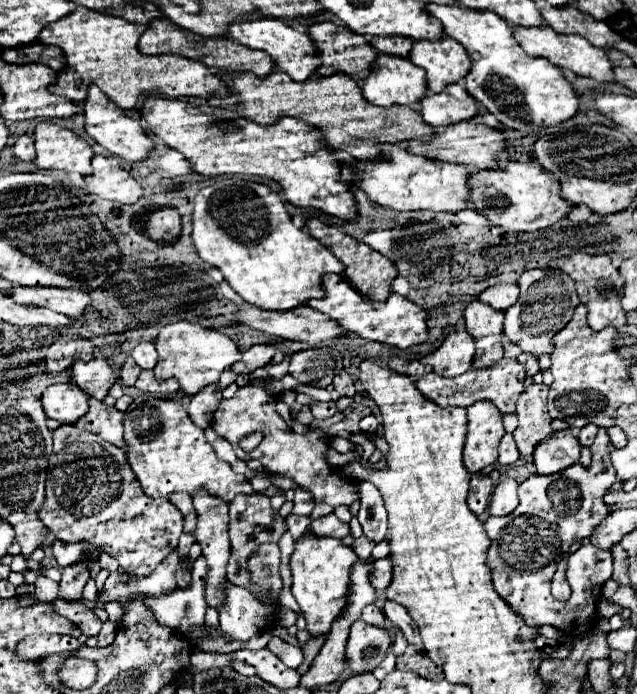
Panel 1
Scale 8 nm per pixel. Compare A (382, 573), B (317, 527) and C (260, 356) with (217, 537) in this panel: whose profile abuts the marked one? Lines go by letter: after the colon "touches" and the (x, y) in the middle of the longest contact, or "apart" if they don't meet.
A: apart
B: apart
C: apart

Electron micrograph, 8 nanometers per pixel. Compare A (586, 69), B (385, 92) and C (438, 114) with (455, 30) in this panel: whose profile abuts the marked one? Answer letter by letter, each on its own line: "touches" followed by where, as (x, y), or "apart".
A: touches (529, 54)
B: apart
C: touches (472, 96)

